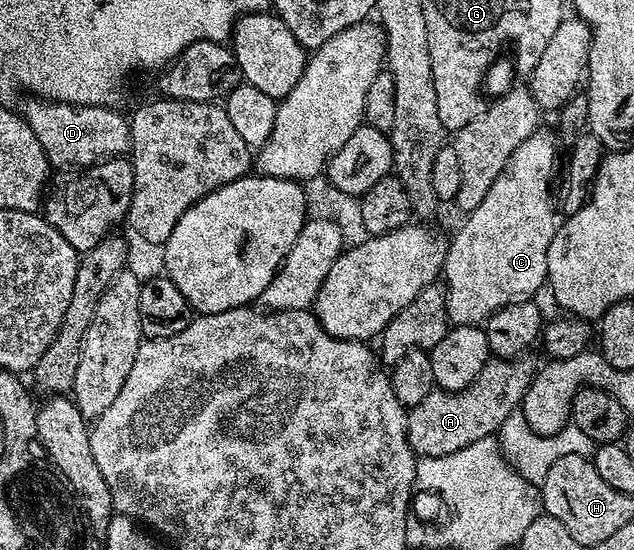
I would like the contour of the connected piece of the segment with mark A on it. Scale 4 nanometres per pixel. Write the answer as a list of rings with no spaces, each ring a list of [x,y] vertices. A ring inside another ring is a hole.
[[[491,357],[484,369],[463,391],[443,391],[435,389],[420,401],[420,405],[409,408],[406,412],[406,436],[410,442],[410,448],[418,457],[440,457],[448,453],[456,453],[456,449],[464,449],[472,445],[472,441],[491,438],[504,425],[508,416],[521,408],[524,393],[530,387],[530,380],[536,374],[536,363],[526,359],[530,357],[519,357],[516,359],[500,359]]]

